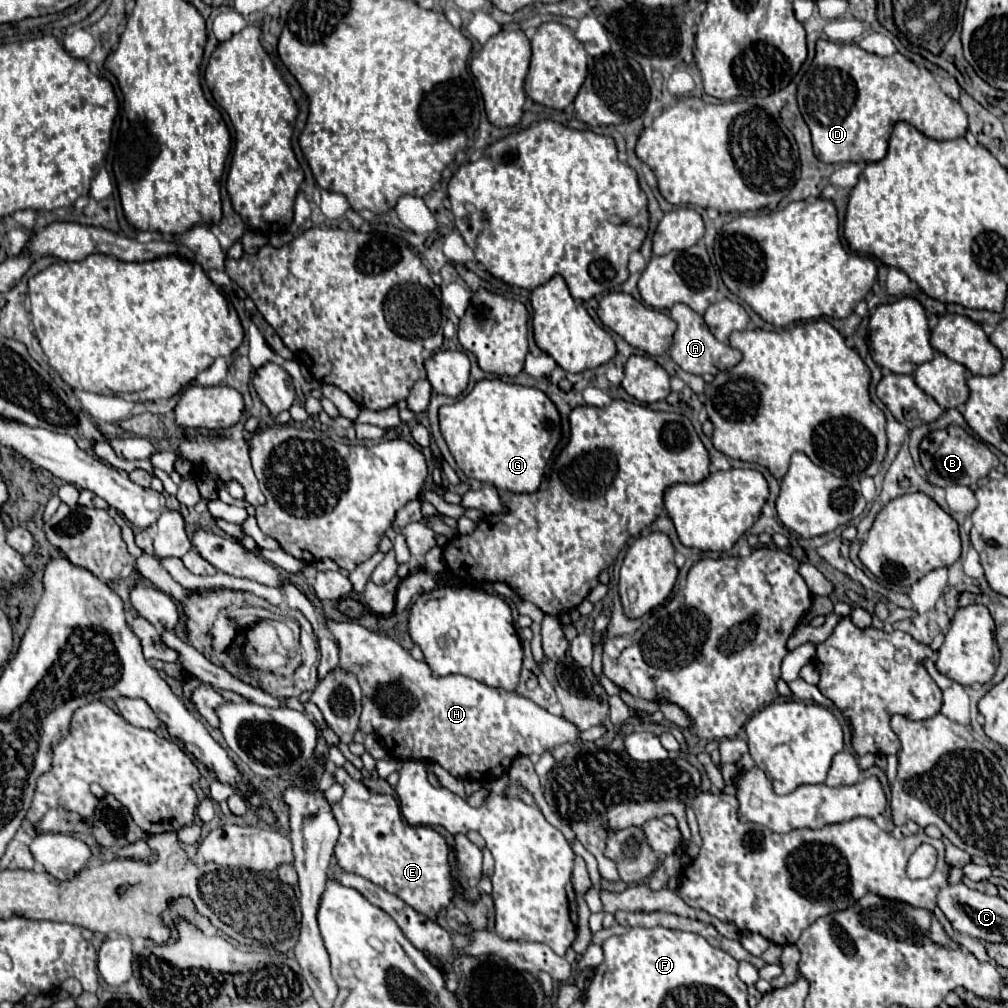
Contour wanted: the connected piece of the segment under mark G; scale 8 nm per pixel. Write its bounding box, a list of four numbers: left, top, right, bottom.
[440,379,560,493]

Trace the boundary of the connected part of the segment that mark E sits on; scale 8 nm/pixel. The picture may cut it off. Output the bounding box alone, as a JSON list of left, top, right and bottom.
[332,769,454,919]

